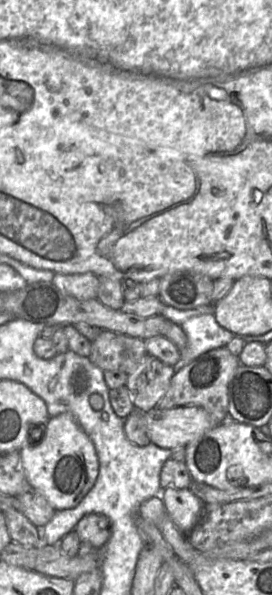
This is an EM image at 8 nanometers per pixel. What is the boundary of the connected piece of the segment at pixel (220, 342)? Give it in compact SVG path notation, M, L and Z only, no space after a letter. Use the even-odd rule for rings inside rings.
M205 313L185 320L181 329L187 337L187 345L180 352L180 359L175 370L188 365L199 356L226 345L234 334L221 327L213 314Z

